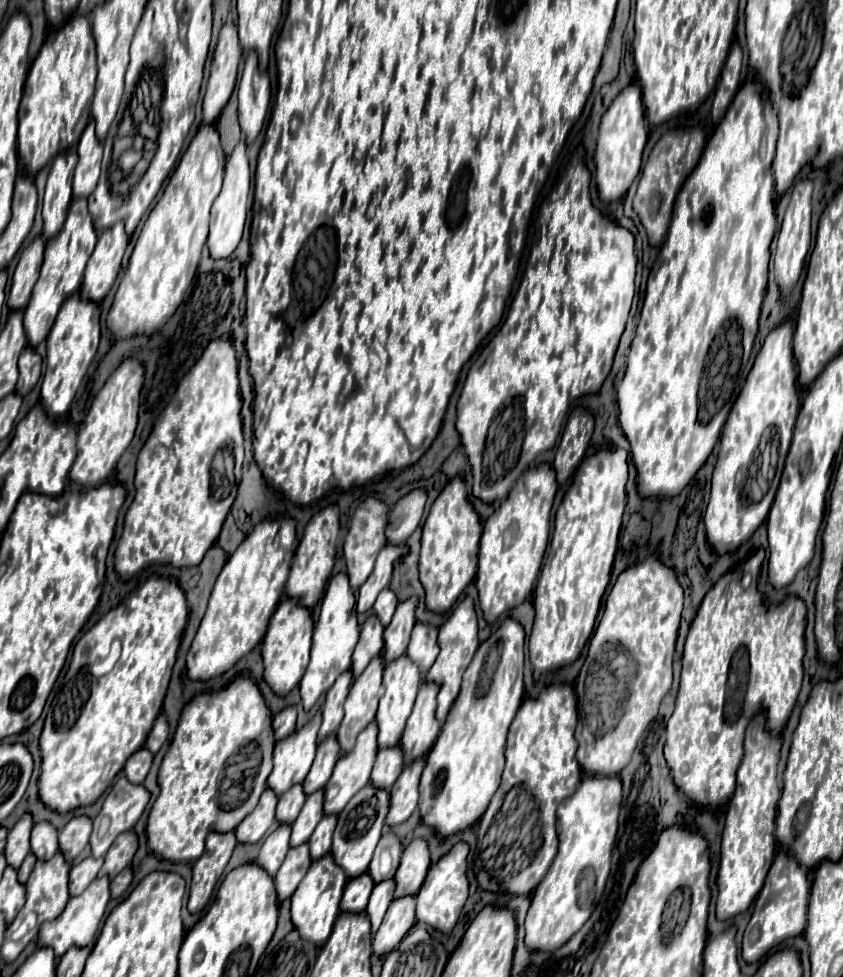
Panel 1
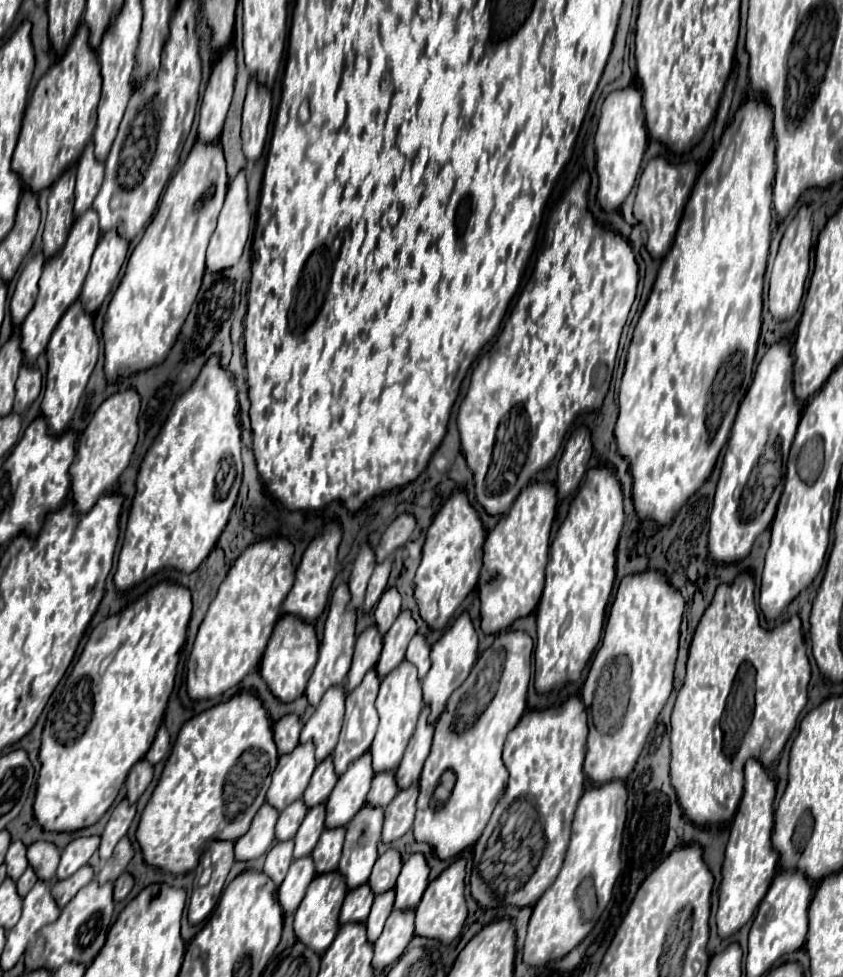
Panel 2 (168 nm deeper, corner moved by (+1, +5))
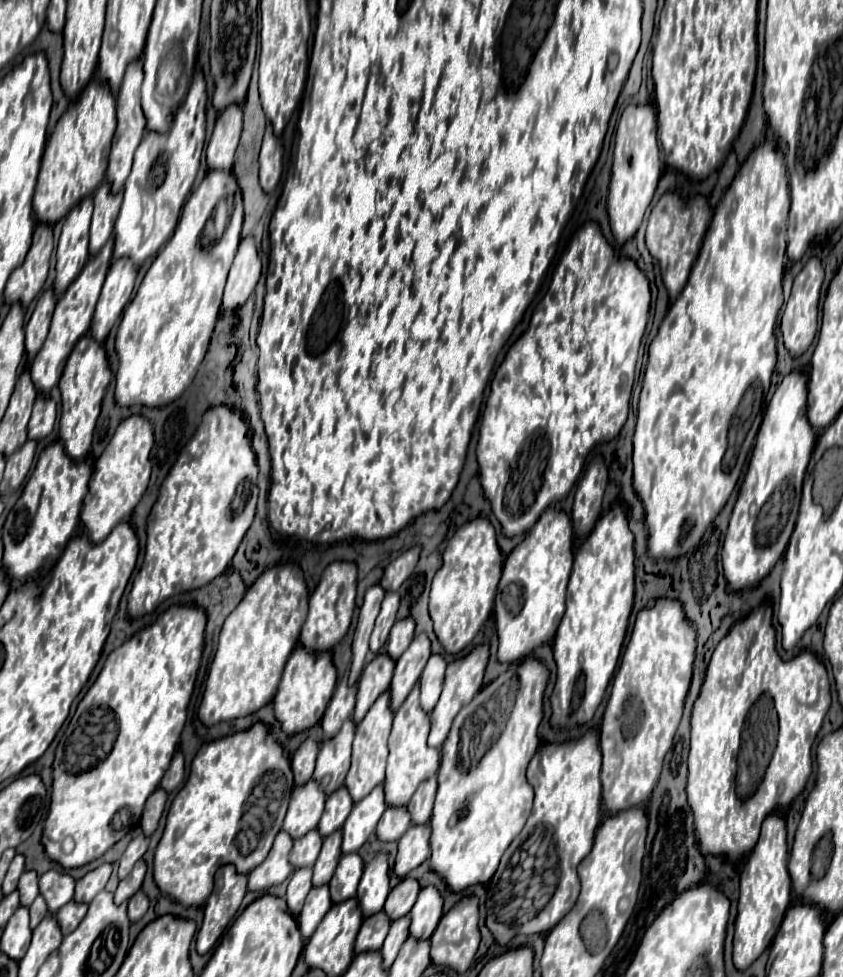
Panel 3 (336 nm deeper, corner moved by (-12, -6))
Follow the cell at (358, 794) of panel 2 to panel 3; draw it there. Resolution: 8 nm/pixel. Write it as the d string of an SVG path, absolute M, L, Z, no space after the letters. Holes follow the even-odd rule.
M382 784L376 786L362 802L356 802L350 818L346 820L344 828L342 828L342 854L350 854L350 852L358 852L362 848L362 844L368 840L368 836L376 830L376 824L380 820L380 816L386 810L386 802L384 802L384 788Z

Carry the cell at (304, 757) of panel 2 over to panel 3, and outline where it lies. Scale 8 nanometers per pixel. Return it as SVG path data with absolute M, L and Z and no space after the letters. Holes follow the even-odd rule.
M310 780L310 786L294 788L288 814L284 818L284 832L296 840L314 830L324 812L324 802L326 794L322 790L322 784L316 780Z

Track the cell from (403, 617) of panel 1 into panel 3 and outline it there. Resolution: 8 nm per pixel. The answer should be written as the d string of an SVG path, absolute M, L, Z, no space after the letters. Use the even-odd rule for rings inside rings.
M418 634L414 642L408 646L408 650L400 656L394 668L394 678L390 684L390 708L396 712L410 690L420 680L420 674L430 658L430 640L426 634Z

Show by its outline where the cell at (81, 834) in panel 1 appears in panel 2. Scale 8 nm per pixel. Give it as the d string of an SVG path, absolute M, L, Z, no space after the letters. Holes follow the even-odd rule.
M77 837L71 843L67 843L67 847L61 853L61 861L57 867L57 879L65 879L69 875L73 875L81 865L85 865L89 861L89 857L95 853L95 849L99 847L99 837Z

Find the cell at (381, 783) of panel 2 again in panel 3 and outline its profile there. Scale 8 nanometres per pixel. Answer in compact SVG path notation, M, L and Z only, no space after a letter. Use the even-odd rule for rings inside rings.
M406 808L402 810L386 810L376 826L376 836L382 840L382 842L398 842L404 832L410 828L410 814Z

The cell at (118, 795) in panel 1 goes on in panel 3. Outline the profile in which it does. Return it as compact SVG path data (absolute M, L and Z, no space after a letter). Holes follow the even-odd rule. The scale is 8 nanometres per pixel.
M138 836L138 838L134 838L134 840L128 844L126 852L122 854L120 868L118 868L120 880L124 880L124 878L132 872L132 866L144 856L146 850L148 850L148 838L146 838L146 836Z

